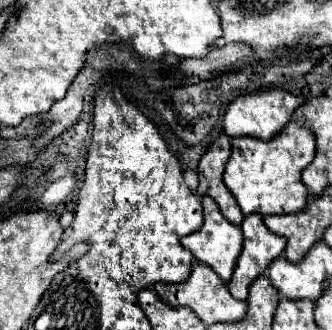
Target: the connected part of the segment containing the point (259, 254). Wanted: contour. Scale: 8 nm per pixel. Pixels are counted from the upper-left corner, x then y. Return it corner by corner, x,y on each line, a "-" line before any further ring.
261,214
245,216
245,220
241,222
241,230
245,240
233,270
233,278
229,280
229,292
237,300
247,300
251,282
267,270
271,260
283,254
287,238
271,234
263,224

